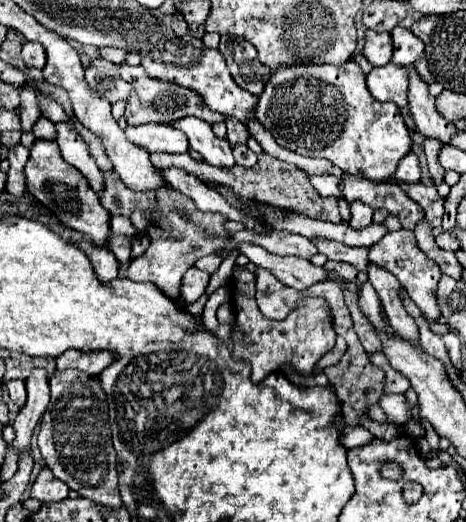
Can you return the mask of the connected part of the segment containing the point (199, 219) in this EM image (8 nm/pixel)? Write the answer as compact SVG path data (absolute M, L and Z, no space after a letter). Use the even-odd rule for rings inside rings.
M115 172L105 174L101 204L111 214L129 216L131 222L147 222L145 234L151 238L151 246L143 256L133 258L129 262L129 268L121 276L129 280L147 280L171 300L179 300L181 278L193 266L193 262L215 252L215 242L211 242L207 234L227 234L227 230L223 228L227 218L223 218L221 214L203 214L195 210L195 204L191 204L187 196L169 186L150 192L127 190L127 186L123 186L121 178ZM203 230L207 230L207 234L203 234Z

